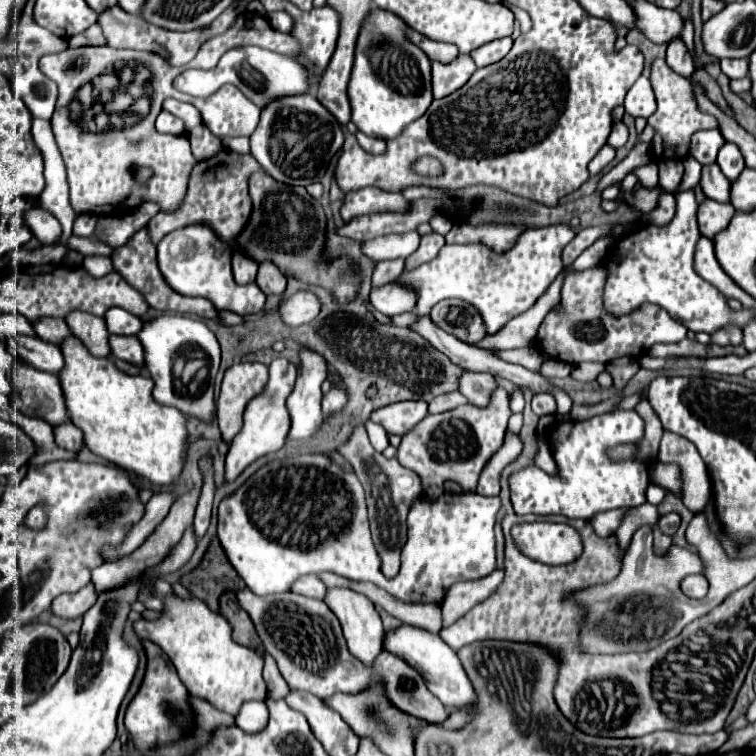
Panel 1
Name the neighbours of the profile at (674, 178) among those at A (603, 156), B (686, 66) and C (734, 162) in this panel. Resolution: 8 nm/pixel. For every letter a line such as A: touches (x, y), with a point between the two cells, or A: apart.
A: apart
B: apart
C: apart

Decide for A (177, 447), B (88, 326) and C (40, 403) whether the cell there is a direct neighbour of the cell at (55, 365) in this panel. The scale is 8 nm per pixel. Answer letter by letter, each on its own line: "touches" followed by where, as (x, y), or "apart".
A: touches (64, 360)
B: apart
C: touches (39, 369)

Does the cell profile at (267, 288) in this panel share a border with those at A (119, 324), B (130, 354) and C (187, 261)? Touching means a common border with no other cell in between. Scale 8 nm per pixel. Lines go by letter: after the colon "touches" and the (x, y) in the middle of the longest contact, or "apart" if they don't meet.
A: apart
B: apart
C: touches (260, 290)

